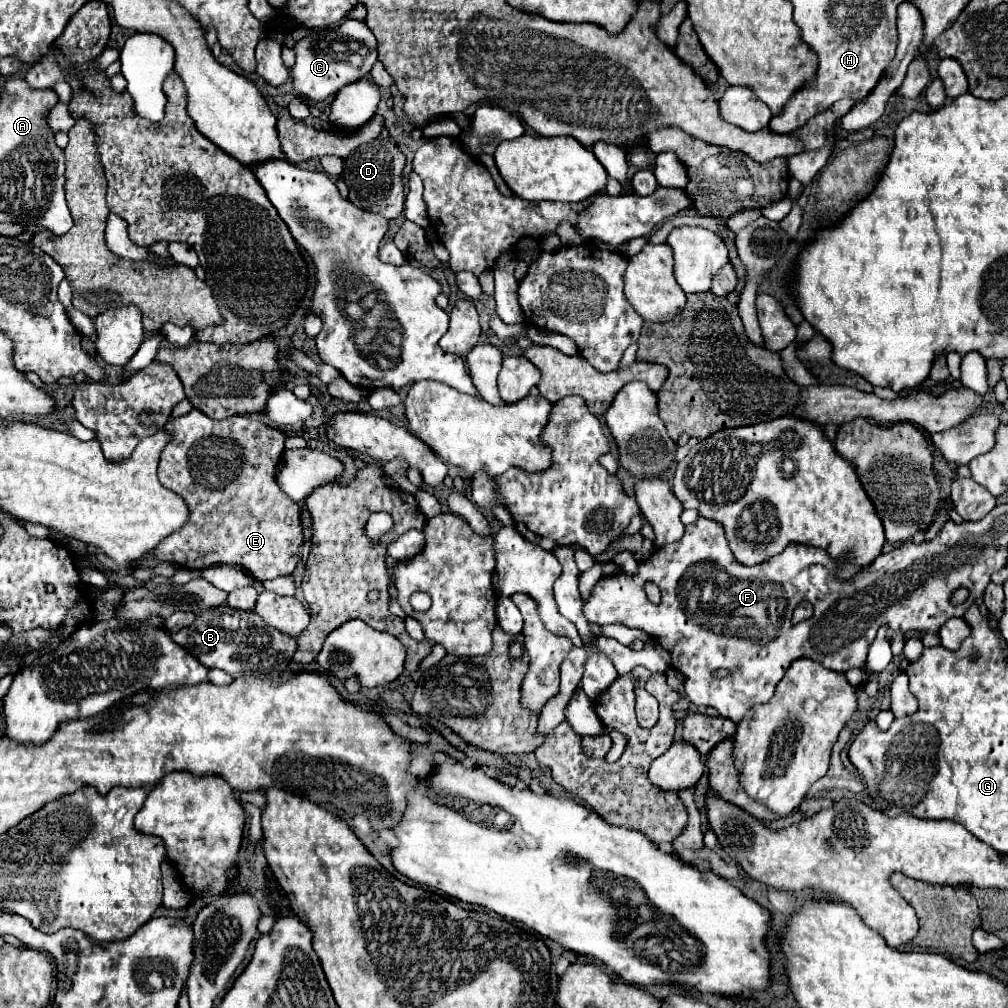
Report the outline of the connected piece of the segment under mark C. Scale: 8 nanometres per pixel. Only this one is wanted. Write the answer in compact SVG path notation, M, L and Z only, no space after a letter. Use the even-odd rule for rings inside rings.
M348 19L338 29L324 29L324 31L312 31L296 45L296 65L292 67L292 79L294 89L300 97L306 97L310 101L324 101L330 95L334 95L344 83L362 79L370 73L374 63L378 61L378 49L376 49L376 37L372 31L368 31L364 21ZM354 47L364 47L364 63L360 67L354 67L350 63L350 55L356 53Z

